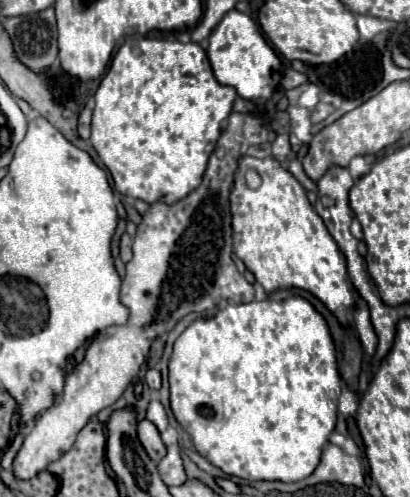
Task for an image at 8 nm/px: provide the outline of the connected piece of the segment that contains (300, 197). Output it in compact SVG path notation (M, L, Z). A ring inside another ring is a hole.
M244 155L236 171L230 205L234 215L234 251L254 273L266 295L276 293L276 289L304 289L320 299L340 325L352 327L356 293L348 281L346 259L320 215L312 209L304 187L286 169L282 169L276 159L254 159ZM248 169L256 169L262 177L256 191L246 187L244 175Z

